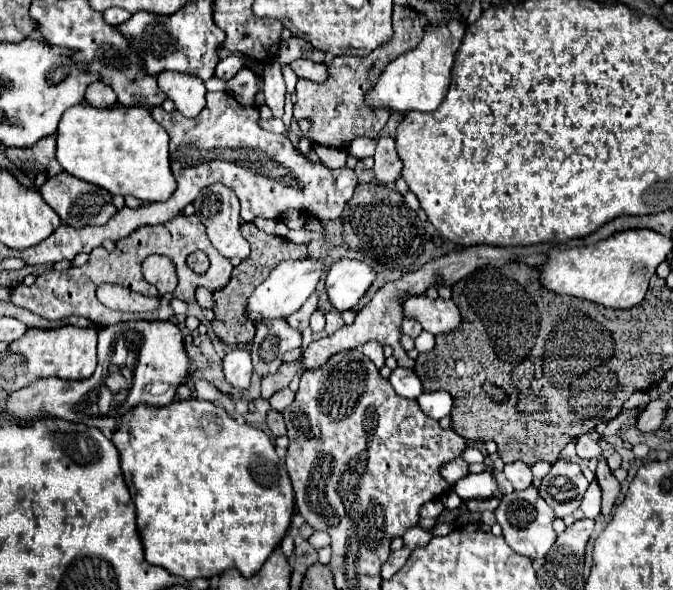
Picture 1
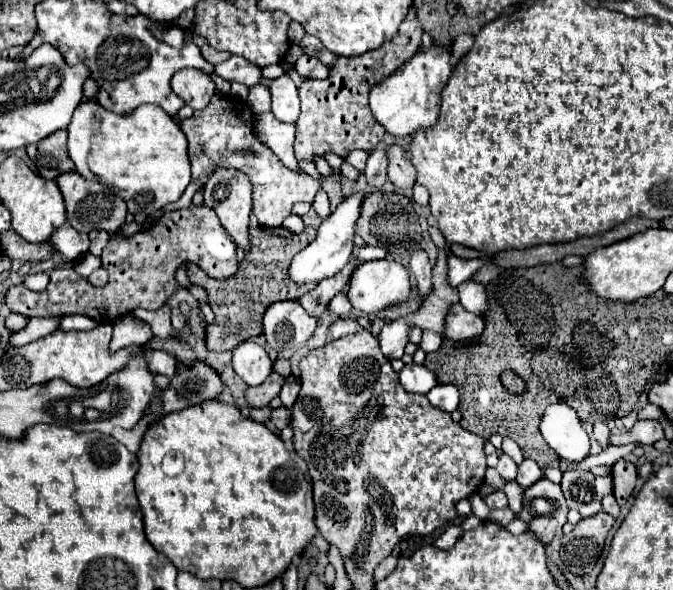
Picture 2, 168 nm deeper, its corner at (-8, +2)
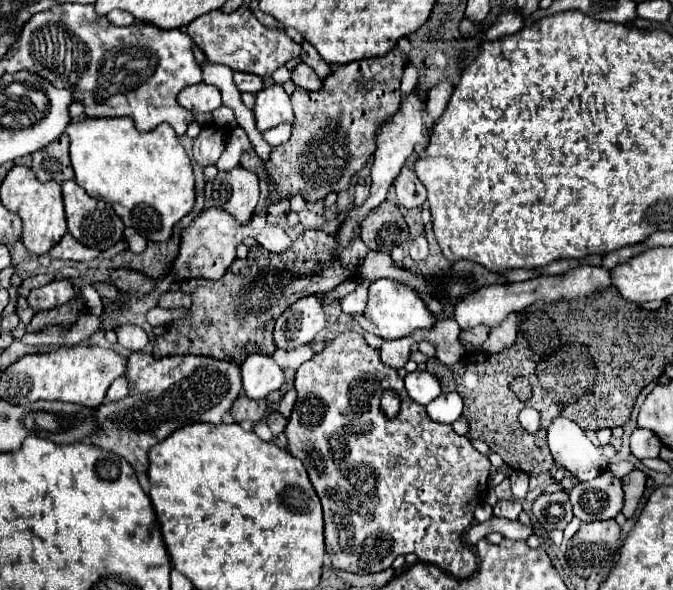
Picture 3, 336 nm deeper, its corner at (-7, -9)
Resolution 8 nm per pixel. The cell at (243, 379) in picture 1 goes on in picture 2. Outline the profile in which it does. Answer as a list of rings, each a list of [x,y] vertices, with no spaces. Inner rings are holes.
[[[246,340],[234,348],[232,366],[248,386],[262,384],[272,372],[272,360],[264,352],[264,348],[252,340]]]

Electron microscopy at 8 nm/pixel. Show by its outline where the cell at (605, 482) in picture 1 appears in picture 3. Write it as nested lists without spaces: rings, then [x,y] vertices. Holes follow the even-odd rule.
[[[639,469],[631,471],[629,475],[623,477],[623,491],[625,491],[625,507],[623,507],[623,515],[627,519],[631,519],[639,507],[639,501],[645,493],[645,481],[647,481],[647,475]]]

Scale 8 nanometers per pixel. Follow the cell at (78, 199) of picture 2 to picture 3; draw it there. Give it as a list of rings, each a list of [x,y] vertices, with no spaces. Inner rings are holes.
[[[65,181],[63,185],[63,201],[65,201],[65,214],[67,219],[67,227],[69,233],[83,243],[85,247],[93,247],[93,249],[109,249],[113,247],[117,241],[123,239],[123,221],[115,215],[113,207],[105,201],[93,199],[89,197],[83,187],[79,187],[75,181]]]

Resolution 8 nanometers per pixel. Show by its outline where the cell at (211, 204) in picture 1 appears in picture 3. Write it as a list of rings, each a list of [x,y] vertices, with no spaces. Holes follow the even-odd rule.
[[[237,165],[231,171],[219,171],[213,181],[213,205],[229,211],[239,223],[251,219],[259,201],[259,177]]]

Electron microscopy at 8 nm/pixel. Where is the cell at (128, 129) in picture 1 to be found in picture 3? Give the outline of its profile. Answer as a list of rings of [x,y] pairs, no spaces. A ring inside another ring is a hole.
[[[83,119],[73,123],[65,131],[71,137],[71,165],[75,169],[75,181],[95,199],[115,203],[115,213],[127,227],[133,227],[149,241],[169,241],[175,223],[179,223],[195,205],[195,175],[191,159],[179,143],[171,125],[161,123],[149,133],[141,133],[133,119]]]

